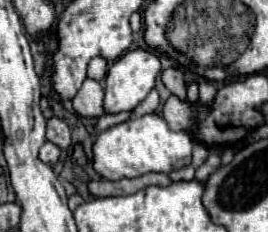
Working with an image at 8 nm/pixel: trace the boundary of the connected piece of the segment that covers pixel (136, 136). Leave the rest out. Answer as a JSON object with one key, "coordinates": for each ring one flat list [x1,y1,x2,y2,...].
{"coordinates":[[156,113,132,117,98,135,98,141,94,143,94,169,104,179,140,177,150,171,170,173,170,171,180,169,190,163,194,143,196,141,190,135,190,131,186,131,186,129,172,131,168,127,168,123,164,121,164,117,160,117]]}

